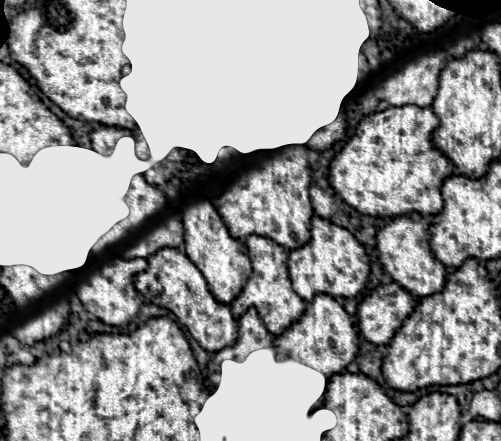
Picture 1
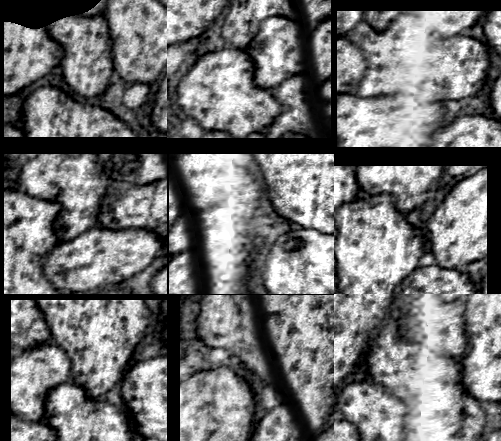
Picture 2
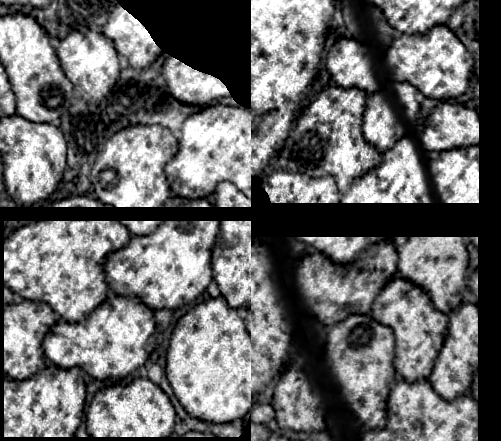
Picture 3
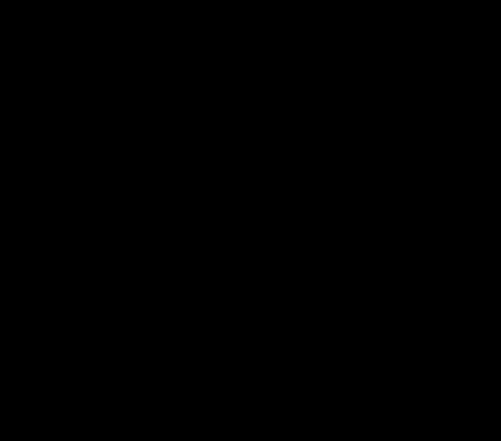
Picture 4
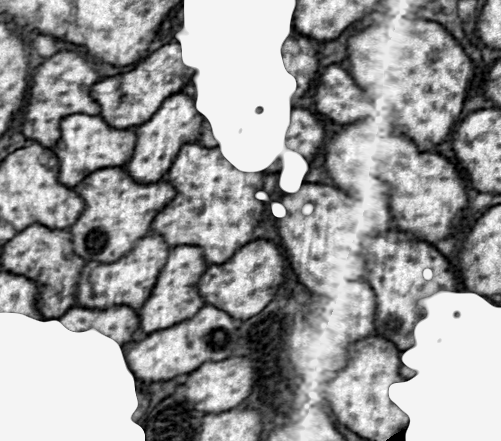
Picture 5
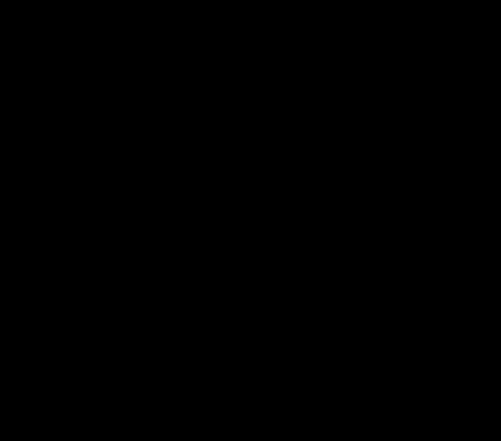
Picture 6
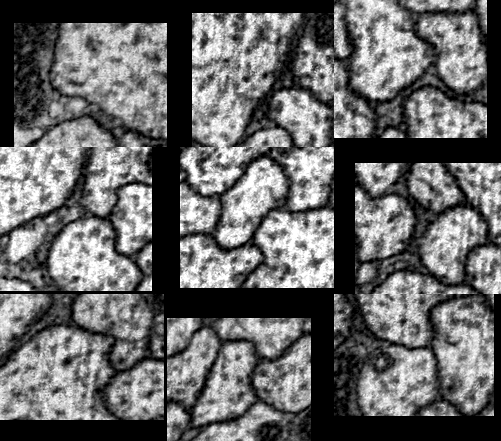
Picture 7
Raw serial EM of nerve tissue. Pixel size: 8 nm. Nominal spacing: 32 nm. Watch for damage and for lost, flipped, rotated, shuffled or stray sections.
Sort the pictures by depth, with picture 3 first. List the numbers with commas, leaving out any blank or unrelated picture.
3, 5, 7, 2, 1

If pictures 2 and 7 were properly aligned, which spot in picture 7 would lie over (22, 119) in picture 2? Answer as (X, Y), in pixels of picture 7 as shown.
(406, 122)

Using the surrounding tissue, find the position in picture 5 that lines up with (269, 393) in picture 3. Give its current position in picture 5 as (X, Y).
(32, 65)

